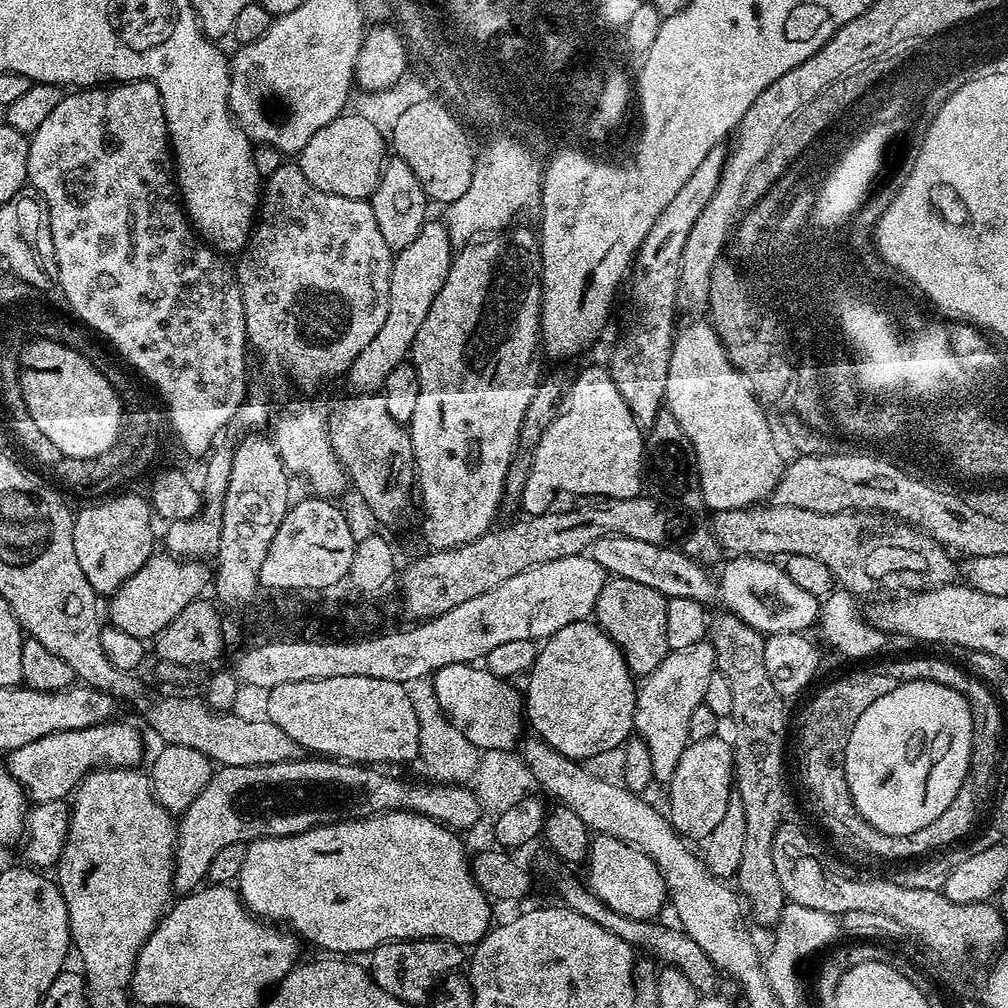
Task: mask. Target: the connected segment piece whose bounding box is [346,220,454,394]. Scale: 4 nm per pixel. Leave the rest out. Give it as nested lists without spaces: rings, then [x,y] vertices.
[[[428,220],[418,232],[417,238],[393,257],[385,321],[374,334],[373,341],[358,354],[346,373],[346,381],[354,388],[353,391],[360,394],[379,391],[391,370],[407,359],[418,326],[422,326],[423,319],[429,313],[430,306],[449,273],[453,255],[454,246],[448,229],[441,221]]]

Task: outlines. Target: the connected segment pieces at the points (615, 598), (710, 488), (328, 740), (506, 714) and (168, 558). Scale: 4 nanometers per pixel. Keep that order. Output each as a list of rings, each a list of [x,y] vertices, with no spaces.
[[[626,578],[605,579],[602,594],[598,594],[594,620],[600,625],[600,629],[618,645],[633,677],[649,676],[654,670],[658,670],[658,666],[662,666],[662,662],[668,657],[670,651],[666,642],[666,606],[668,602],[669,597],[664,596],[658,590],[650,590],[650,586],[642,586],[642,582],[630,582]]]
[[[702,318],[693,319],[691,324],[686,325],[684,329],[682,328],[674,336],[674,339],[680,344],[680,360],[678,358],[670,358],[670,370],[666,378],[666,394],[664,398],[667,411],[672,412],[674,418],[678,418],[678,424],[682,426],[682,430],[686,434],[690,445],[690,452],[696,455],[694,467],[698,470],[704,507],[712,512],[721,512],[722,510],[734,510],[735,508],[747,508],[759,505],[771,497],[786,467],[785,457],[780,454],[779,448],[772,437],[772,428],[769,424],[768,416],[763,412],[762,405],[756,408],[756,404],[752,404],[752,396],[748,396],[748,388],[744,388],[744,380],[740,380],[740,376],[736,376],[736,372],[732,372],[732,368],[728,368],[728,364],[724,364],[724,346],[721,343],[720,335],[716,328],[711,323],[702,326]]]
[[[318,678],[314,682],[285,682],[282,686],[274,686],[267,689],[268,712],[267,719],[272,720],[283,733],[290,735],[298,742],[299,746],[304,747],[308,754],[315,754],[320,758],[331,758],[341,762],[351,762],[365,766],[388,766],[384,764],[408,764],[417,759],[419,750],[419,720],[416,717],[414,708],[406,696],[403,684],[398,682],[386,682],[382,678]]]
[[[454,663],[433,673],[432,682],[441,710],[466,740],[486,749],[511,751],[517,747],[523,737],[524,700],[511,681],[482,666]]]
[[[154,554],[142,566],[142,570],[138,570],[130,578],[126,578],[126,582],[116,592],[113,592],[107,601],[108,612],[106,608],[106,616],[110,619],[111,627],[118,630],[126,630],[126,634],[134,634],[134,638],[145,642],[151,641],[164,628],[170,626],[180,614],[185,610],[186,606],[195,600],[201,599],[205,594],[205,590],[211,587],[214,580],[213,569],[205,561],[189,560],[171,554]]]

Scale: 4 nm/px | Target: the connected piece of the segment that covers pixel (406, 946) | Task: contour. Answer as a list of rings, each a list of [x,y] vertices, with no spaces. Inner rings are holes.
[[[393,940],[391,944],[380,944],[372,949],[370,959],[375,984],[386,994],[394,994],[394,998],[416,1006],[431,997],[432,989],[449,972],[457,971],[465,963],[466,952],[461,945],[449,940]]]

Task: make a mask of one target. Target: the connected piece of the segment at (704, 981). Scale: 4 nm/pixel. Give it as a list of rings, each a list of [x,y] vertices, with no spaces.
[[[555,865],[554,886],[561,898],[559,900],[565,907],[574,910],[575,913],[582,914],[583,917],[590,918],[592,922],[597,922],[603,929],[615,934],[633,948],[640,950],[649,949],[655,959],[662,958],[665,965],[676,967],[682,974],[693,983],[696,992],[699,995],[711,995],[717,988],[718,970],[709,960],[709,956],[692,938],[686,935],[683,929],[674,927],[668,928],[662,926],[660,922],[651,922],[649,920],[638,920],[627,918],[627,916],[618,914],[616,910],[610,909],[598,897],[587,888],[585,881],[572,874],[571,869],[563,865]]]

